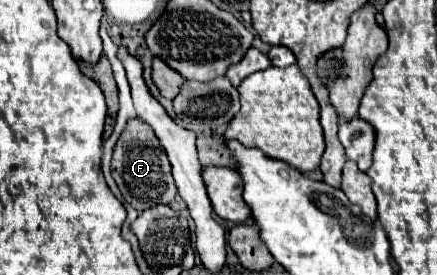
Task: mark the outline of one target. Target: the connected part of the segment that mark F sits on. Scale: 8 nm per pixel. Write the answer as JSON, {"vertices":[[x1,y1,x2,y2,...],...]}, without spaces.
{"vertices":[[140,119,128,121,126,129,122,131,114,157,112,157,112,177,124,195,124,199,138,211,142,213,144,209,156,207,160,203,170,205,176,197,176,183,170,173,170,163,166,153,162,151,158,139,154,137,154,131]]}

